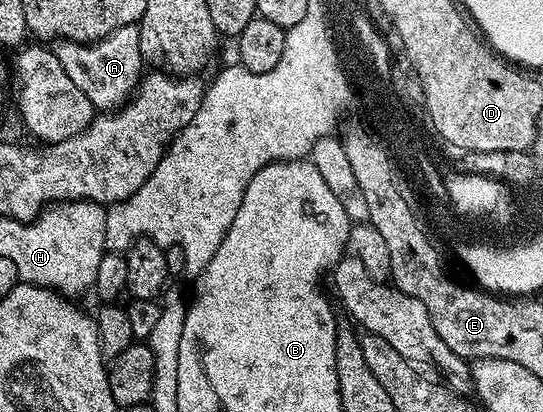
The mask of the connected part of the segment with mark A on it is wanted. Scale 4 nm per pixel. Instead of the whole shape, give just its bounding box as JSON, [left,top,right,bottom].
[53,23,144,112]

